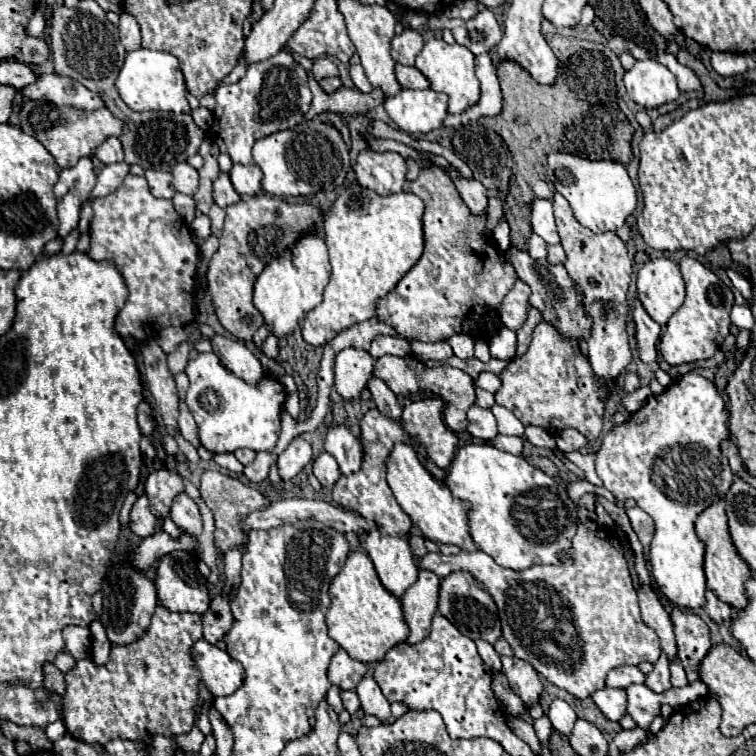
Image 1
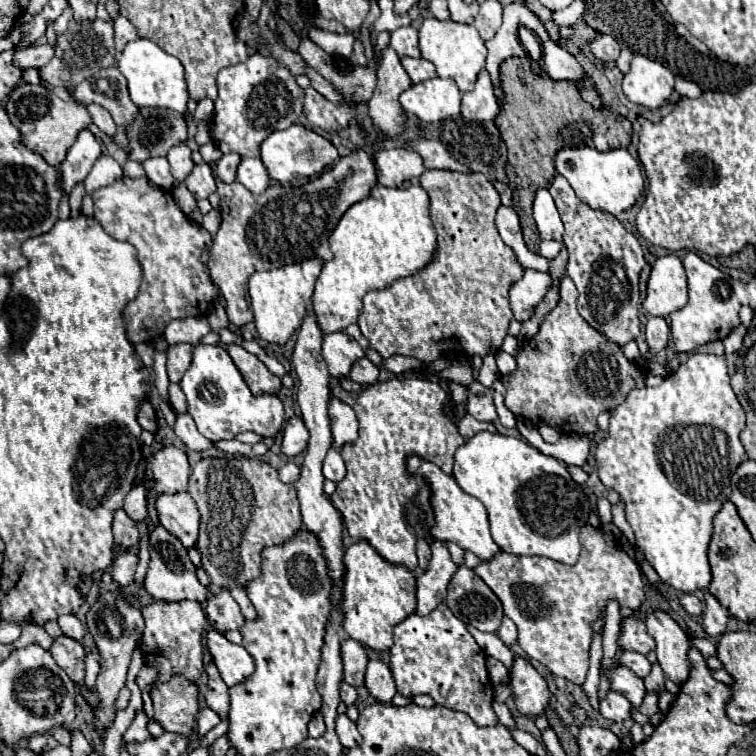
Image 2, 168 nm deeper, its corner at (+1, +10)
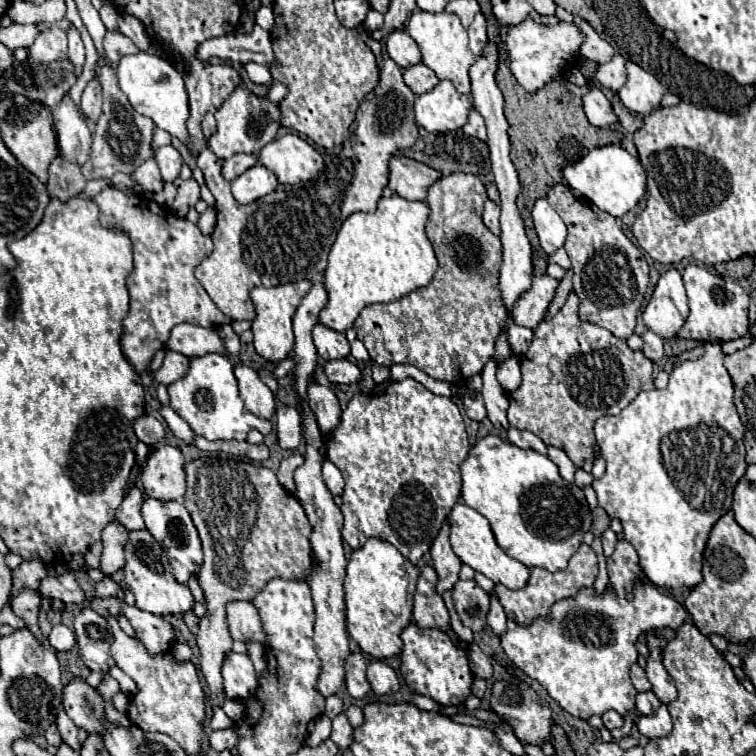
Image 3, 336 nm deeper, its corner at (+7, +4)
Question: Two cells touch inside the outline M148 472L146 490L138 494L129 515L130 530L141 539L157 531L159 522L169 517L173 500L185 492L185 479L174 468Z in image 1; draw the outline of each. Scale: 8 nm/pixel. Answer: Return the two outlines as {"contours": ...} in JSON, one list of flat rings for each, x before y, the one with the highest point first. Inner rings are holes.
{"contours":[[[165,465,160,470,148,472,150,476,146,480,146,490,143,490,158,522,169,517,174,498,185,492,186,480,174,468,166,469]],[[144,493,138,494,129,515,130,530,141,539,157,531,159,522,150,510,149,500]]]}

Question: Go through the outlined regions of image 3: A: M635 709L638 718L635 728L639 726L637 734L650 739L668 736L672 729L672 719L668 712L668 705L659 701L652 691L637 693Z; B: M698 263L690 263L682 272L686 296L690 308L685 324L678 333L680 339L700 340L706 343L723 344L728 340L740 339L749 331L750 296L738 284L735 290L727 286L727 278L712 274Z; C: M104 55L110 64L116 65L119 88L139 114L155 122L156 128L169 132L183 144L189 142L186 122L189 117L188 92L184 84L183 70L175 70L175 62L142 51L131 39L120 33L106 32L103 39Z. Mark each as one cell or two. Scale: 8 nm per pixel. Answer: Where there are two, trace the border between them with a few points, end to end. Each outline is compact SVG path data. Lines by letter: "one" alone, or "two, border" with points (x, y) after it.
A: two, border (661, 703), (652, 714), (640, 715), (638, 717)
B: one
C: two, border (142, 51), (124, 55), (115, 64)

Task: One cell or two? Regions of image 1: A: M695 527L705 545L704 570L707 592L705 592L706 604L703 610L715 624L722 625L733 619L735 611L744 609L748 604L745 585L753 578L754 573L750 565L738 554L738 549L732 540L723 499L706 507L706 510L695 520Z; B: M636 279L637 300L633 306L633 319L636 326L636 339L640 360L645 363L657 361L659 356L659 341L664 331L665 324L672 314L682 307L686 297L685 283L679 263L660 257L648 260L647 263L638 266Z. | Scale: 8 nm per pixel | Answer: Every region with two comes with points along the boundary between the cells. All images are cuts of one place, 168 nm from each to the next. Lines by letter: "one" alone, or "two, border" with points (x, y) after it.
A: two, border (707, 589), (710, 589), (734, 611)
B: two, border (637, 300), (643, 309), (663, 328)

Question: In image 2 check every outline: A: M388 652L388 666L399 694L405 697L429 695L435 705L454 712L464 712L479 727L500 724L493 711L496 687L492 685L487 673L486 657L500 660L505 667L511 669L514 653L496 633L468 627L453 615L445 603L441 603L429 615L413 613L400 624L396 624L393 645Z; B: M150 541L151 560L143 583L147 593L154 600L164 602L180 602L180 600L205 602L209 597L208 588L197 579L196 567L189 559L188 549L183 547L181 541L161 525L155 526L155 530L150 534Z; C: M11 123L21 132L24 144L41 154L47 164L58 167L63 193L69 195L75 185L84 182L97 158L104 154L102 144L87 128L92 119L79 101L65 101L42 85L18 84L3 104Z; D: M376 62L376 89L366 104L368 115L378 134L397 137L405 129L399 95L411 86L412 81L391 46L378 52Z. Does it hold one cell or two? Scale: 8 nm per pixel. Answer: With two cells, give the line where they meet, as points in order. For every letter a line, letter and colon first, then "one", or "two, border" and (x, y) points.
A: two, border (468, 627), (470, 635), (486, 656)
B: one
C: two, border (86, 129), (83, 129), (76, 136), (66, 151), (64, 160), (58, 167)
D: one

